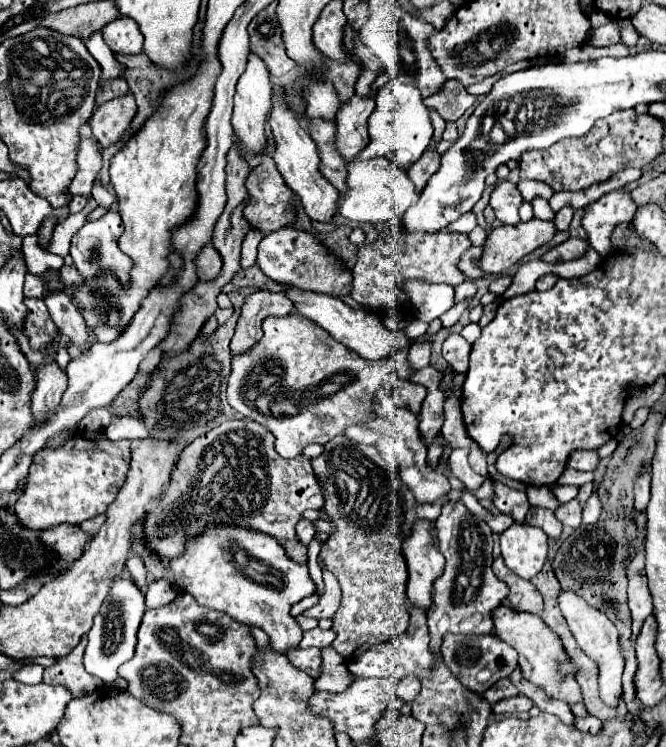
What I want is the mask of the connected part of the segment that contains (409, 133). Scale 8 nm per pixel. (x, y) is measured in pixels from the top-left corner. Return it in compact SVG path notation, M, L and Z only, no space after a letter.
M389 79L377 93L375 93L375 111L369 117L369 145L359 153L361 159L371 157L387 157L395 161L399 167L409 169L413 161L421 159L421 153L431 143L433 125L429 117L429 109L423 105L421 91L413 85L403 85L399 79Z

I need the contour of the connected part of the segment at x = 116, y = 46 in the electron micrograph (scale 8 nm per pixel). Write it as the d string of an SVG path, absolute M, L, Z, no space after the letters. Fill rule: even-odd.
M129 17L115 19L109 25L103 27L103 37L111 51L125 53L125 55L137 55L143 51L143 33L139 31L137 23Z

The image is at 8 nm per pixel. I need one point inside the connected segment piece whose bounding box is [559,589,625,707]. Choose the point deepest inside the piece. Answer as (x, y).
(596, 635)

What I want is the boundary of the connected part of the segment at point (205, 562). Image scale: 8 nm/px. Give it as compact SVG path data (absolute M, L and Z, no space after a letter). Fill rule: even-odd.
M207 525L199 537L185 541L183 555L171 559L169 569L177 587L193 595L199 605L263 629L277 651L285 653L289 647L299 645L303 633L291 615L291 607L309 597L315 583L309 577L308 566L291 561L275 537L237 525Z

